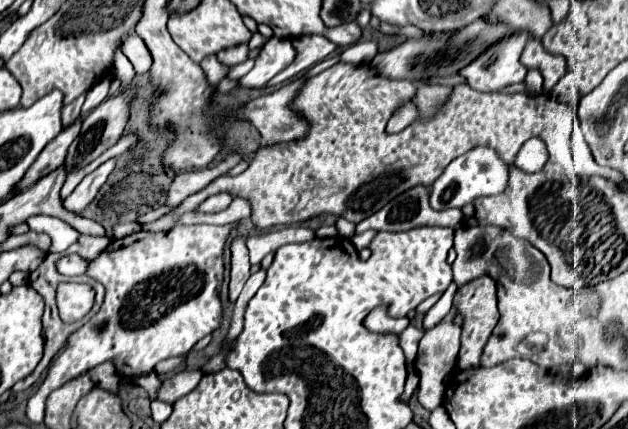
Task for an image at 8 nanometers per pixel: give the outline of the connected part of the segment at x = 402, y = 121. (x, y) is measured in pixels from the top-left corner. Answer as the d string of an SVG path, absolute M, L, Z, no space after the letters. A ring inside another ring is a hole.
M406 100L404 104L400 104L396 110L394 110L394 114L392 114L392 118L388 120L388 132L400 132L400 130L404 130L408 124L412 124L416 118L420 116L420 110L416 108L416 104L412 102L412 100Z

